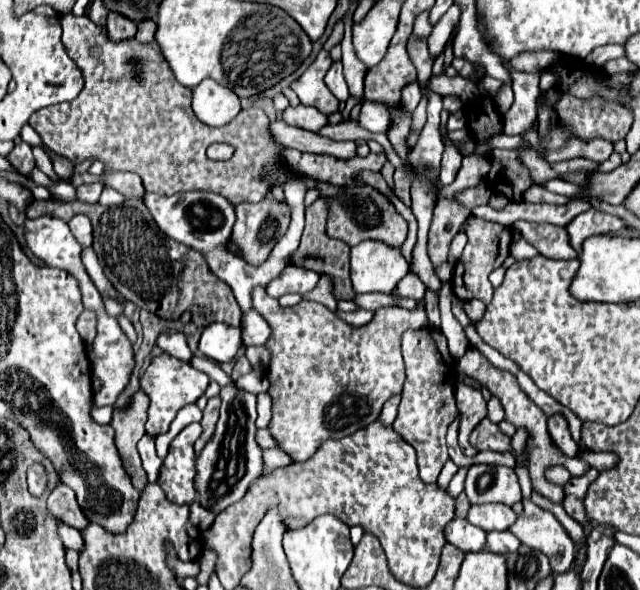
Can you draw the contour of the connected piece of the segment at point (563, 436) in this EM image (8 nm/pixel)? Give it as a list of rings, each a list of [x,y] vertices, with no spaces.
[[[550,415],[548,417],[548,435],[550,435],[552,443],[558,445],[564,455],[572,457],[578,453],[578,451],[574,451],[574,449],[578,449],[578,445],[572,441],[570,431],[568,431],[568,423],[562,415]]]

